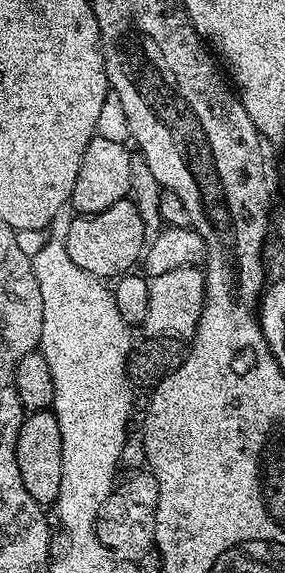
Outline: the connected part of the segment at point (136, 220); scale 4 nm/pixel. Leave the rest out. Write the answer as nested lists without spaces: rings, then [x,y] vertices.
[[[132,198],[121,199],[111,209],[94,215],[77,215],[63,234],[63,242],[71,261],[87,273],[102,281],[116,281],[130,274],[138,266],[147,247],[147,228],[139,209],[135,209]]]

